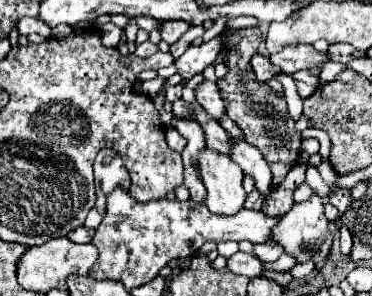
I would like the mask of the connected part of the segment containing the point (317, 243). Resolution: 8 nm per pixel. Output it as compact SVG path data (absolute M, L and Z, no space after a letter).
M312 194L306 202L294 204L292 210L282 216L282 220L274 228L272 236L274 236L274 240L278 244L282 244L286 248L288 254L296 256L298 262L306 262L306 260L320 262L320 260L324 260L328 256L328 252L330 252L332 240L328 240L328 220L324 216L322 198L318 194Z

